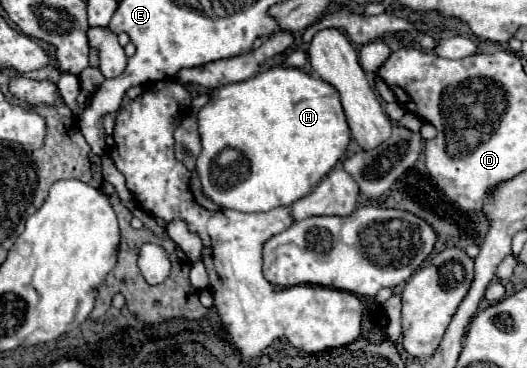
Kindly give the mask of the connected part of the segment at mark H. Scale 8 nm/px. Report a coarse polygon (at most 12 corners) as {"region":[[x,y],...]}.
{"region":[[283,66],[199,110],[203,192],[269,212],[349,146],[339,92]]}

